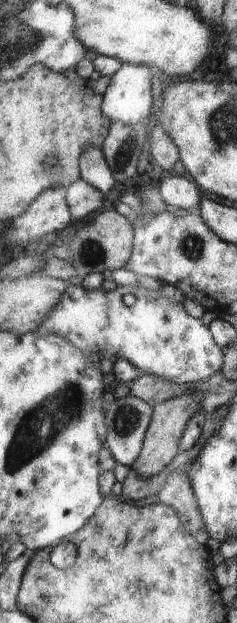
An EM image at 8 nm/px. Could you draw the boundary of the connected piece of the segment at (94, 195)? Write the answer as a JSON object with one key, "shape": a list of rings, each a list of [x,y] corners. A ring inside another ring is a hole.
{"shape":[[[81,178],[66,188],[68,207],[76,220],[81,220],[93,212],[99,213],[103,206],[103,192]]]}

